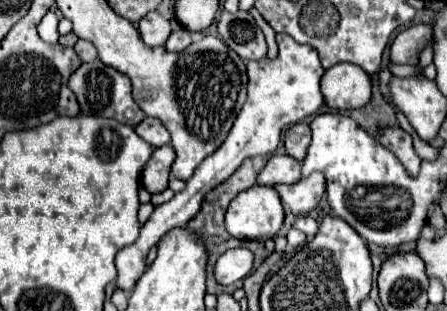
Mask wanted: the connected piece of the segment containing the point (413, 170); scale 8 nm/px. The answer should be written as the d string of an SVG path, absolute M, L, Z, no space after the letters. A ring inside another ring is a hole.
M389 128L389 132L385 132L385 136L381 136L379 142L397 156L397 160L403 164L403 168L407 170L409 176L415 178L419 174L421 158L415 154L413 138L405 130Z

